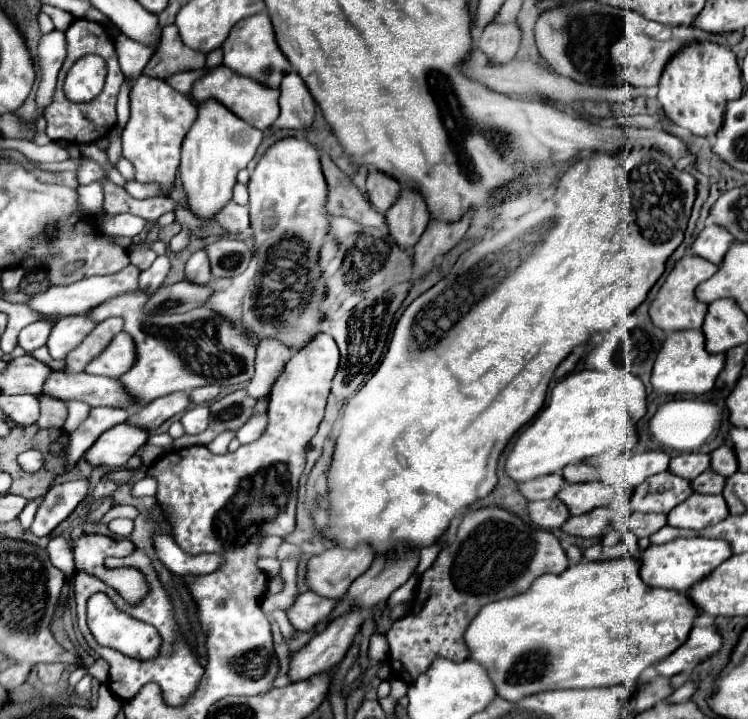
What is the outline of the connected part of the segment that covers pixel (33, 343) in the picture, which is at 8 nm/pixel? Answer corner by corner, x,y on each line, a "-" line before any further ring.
38,321
38,323
24,327
18,335
18,345
26,349
28,353
32,353
34,349
46,345
48,335
52,333
52,327
54,327
54,321

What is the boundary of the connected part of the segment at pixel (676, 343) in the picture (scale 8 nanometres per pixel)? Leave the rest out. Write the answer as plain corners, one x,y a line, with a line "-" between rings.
674,331
666,337
664,347
658,351
654,371
652,371
652,387
658,393
666,395
702,395
712,391
718,373
724,369
726,355
724,353
708,353
704,347
702,331

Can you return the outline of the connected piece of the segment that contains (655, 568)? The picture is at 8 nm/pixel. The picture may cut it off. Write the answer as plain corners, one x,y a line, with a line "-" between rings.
674,539
664,545
650,545
642,553
642,579
652,587
674,589
680,593
690,591
690,587
704,577
708,577
720,563
724,563
732,555
732,545
724,539

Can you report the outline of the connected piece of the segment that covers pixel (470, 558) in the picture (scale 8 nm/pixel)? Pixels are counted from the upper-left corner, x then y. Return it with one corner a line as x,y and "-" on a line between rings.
480,507
472,509
460,523
456,541
446,545
438,559
432,563
432,567
420,577
420,587
416,591
414,605
408,615
394,621
390,633
386,633
388,645
390,645
390,669
392,673
404,681
412,683
420,673
428,669
428,665
434,661
434,657
446,657
452,661
464,661
468,657
468,647
464,643
464,631
474,619
474,615
480,611
482,605
490,601
498,601
504,597
514,597
524,593
532,581
544,573
562,573
568,567
568,557
564,549
560,547
558,539
546,531
528,525
514,513
502,509
502,507

